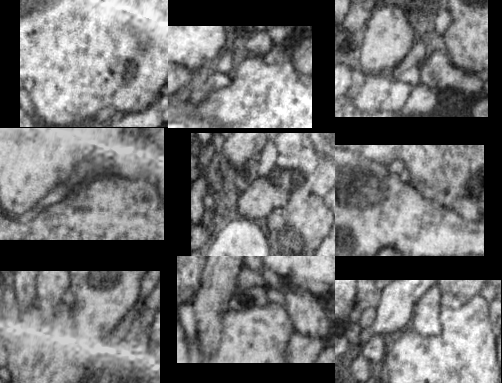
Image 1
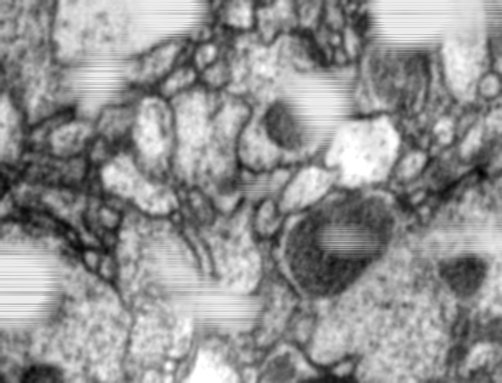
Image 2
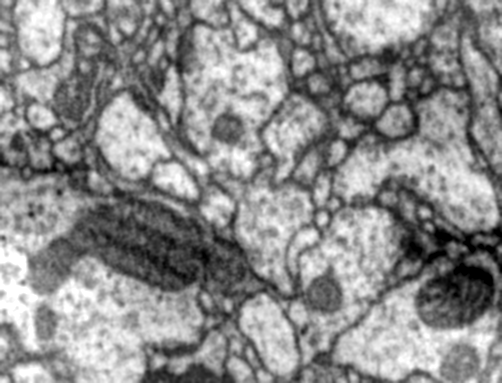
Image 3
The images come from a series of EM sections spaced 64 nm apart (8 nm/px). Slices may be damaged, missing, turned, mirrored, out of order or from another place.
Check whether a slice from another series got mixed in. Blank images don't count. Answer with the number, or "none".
none

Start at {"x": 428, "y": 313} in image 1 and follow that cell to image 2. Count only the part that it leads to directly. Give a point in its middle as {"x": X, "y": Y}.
{"x": 280, "y": 16}

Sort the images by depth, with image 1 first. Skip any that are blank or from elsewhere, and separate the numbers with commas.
1, 3, 2

